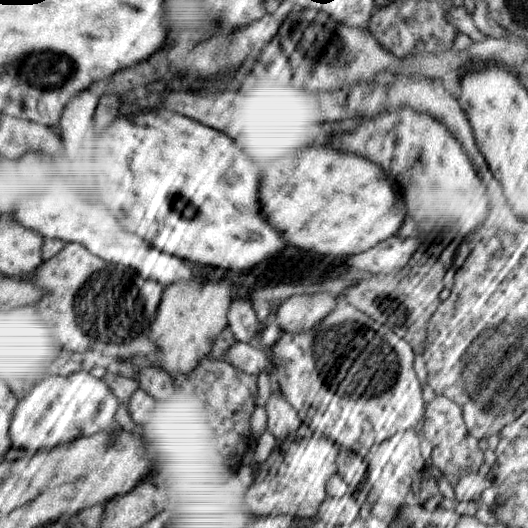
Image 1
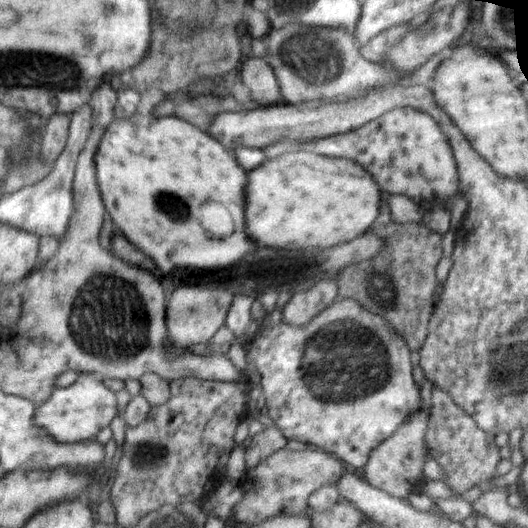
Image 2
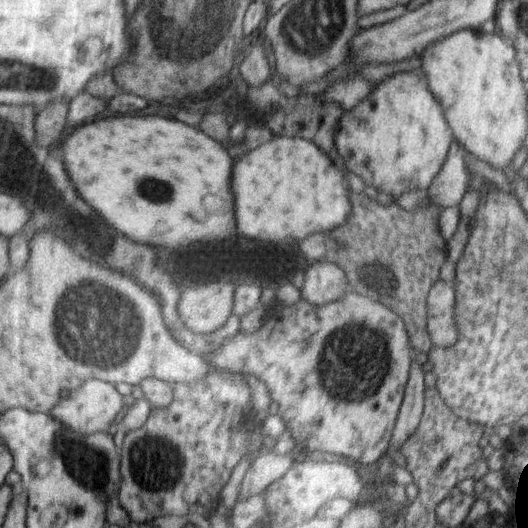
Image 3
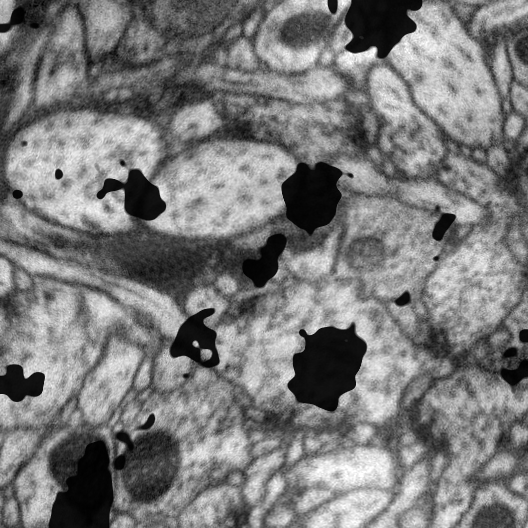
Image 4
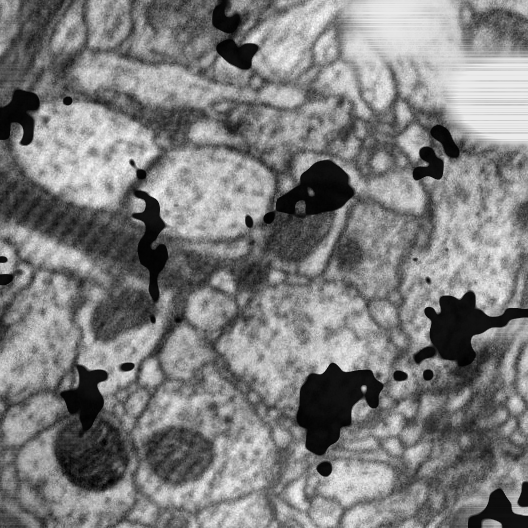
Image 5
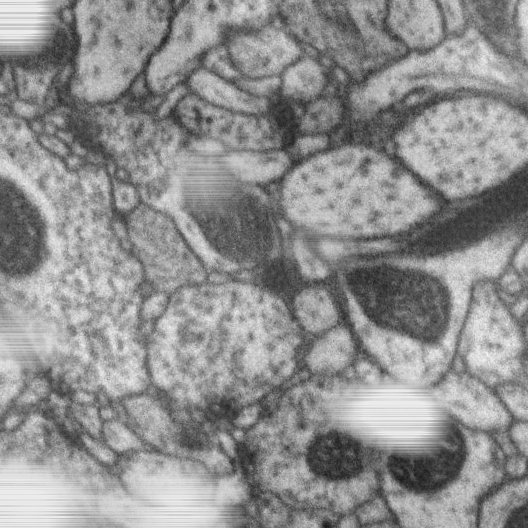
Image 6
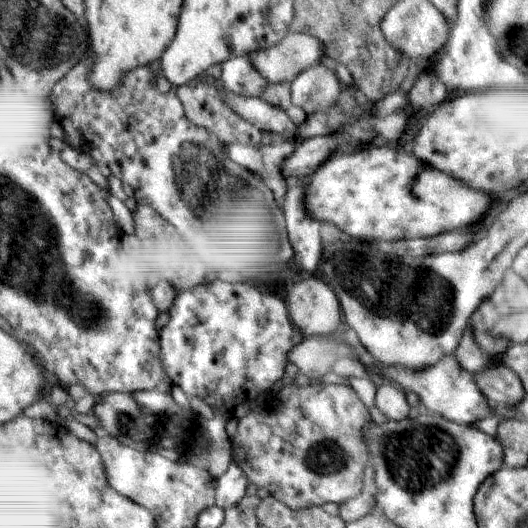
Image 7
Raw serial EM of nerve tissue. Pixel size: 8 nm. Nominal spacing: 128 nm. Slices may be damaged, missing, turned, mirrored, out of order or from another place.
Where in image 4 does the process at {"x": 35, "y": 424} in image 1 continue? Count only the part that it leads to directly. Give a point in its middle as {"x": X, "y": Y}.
{"x": 104, "y": 390}

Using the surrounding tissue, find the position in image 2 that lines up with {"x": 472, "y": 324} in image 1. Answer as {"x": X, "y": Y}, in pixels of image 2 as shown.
{"x": 472, "y": 315}

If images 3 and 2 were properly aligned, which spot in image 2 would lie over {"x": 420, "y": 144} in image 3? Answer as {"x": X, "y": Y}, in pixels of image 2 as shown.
{"x": 420, "y": 149}

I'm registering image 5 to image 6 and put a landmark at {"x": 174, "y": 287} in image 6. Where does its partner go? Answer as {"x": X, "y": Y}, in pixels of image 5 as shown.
{"x": 353, "y": 287}

